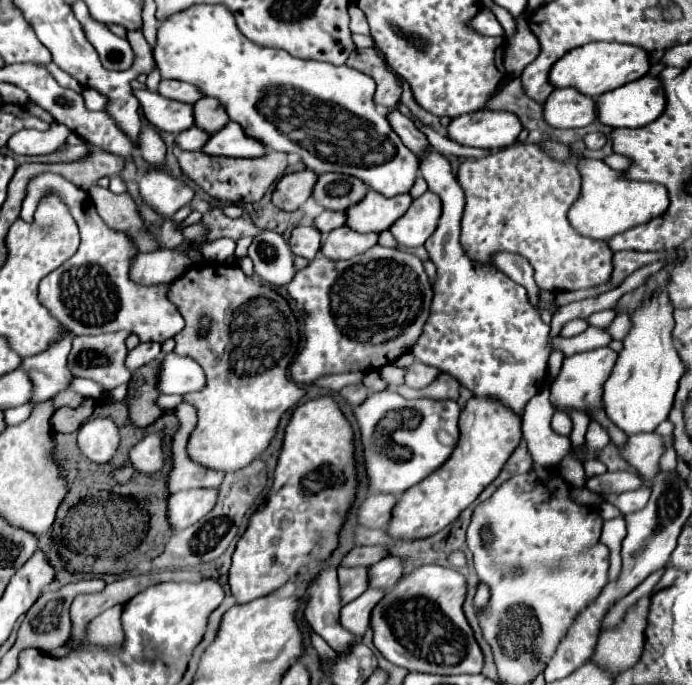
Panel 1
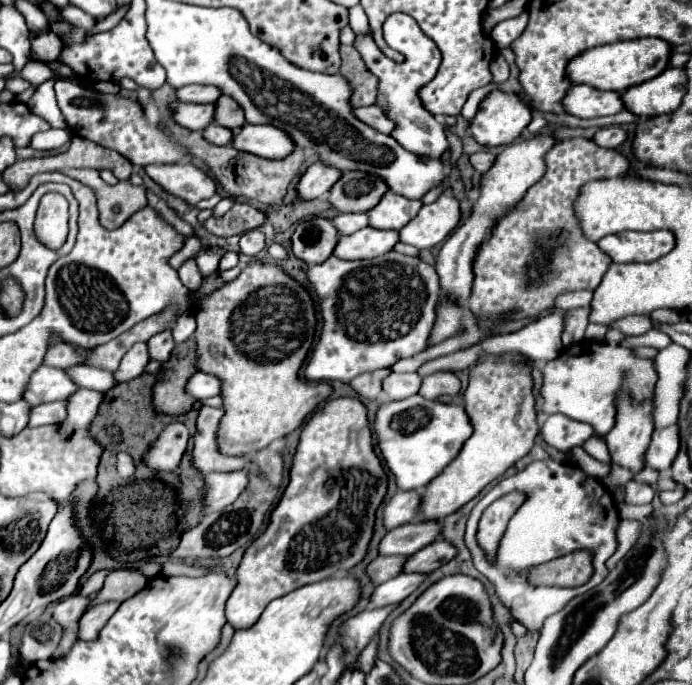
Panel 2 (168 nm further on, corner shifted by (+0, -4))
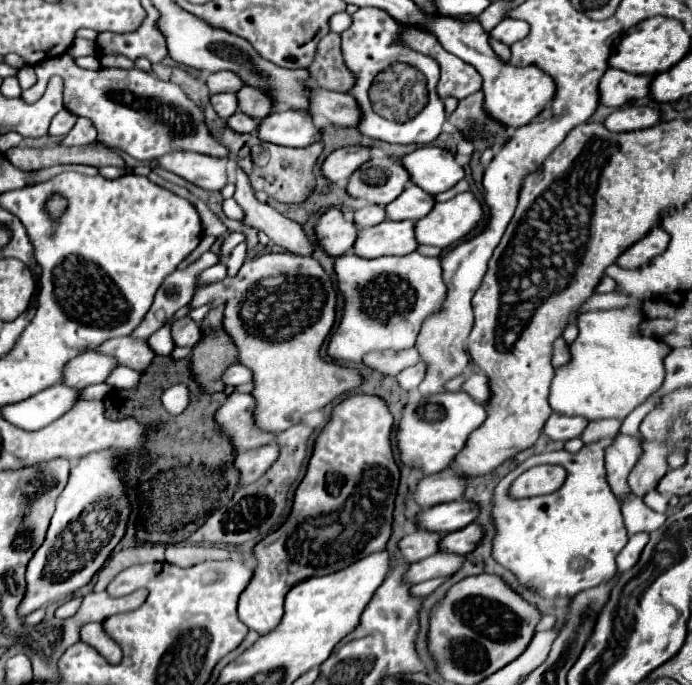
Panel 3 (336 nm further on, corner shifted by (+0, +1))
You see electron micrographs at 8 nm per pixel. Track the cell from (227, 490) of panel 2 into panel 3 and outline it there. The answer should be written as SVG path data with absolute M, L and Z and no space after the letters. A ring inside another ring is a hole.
M266 444L254 450L248 450L244 454L236 454L234 466L240 470L240 486L248 486L256 482L278 458L278 446Z

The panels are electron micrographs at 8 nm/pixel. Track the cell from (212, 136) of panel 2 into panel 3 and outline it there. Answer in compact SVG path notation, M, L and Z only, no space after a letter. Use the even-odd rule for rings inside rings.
M236 112L236 114L234 114L232 118L228 118L226 122L228 122L228 128L230 128L230 130L236 130L238 134L252 132L252 130L256 130L256 126L258 126L250 116L246 116L246 114L242 114L242 112Z

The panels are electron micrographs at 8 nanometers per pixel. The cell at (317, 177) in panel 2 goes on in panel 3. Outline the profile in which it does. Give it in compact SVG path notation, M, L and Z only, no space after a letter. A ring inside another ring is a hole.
M364 146L338 148L330 156L326 156L326 160L322 162L322 166L320 166L322 176L334 184L346 182L350 178L350 174L368 160L368 156L370 156L370 150Z

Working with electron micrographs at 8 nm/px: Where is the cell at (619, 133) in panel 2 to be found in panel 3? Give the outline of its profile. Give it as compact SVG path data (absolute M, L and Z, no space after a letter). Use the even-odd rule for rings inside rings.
M624 106L620 110L614 110L604 120L604 126L610 132L634 132L654 126L658 118L660 118L658 110L652 110L648 106Z

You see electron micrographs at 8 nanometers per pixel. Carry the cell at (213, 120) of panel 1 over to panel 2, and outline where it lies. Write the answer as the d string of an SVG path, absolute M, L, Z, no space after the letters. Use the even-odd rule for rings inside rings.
M222 95L216 103L216 123L224 125L224 127L232 127L234 131L238 131L246 123L244 109L232 97Z

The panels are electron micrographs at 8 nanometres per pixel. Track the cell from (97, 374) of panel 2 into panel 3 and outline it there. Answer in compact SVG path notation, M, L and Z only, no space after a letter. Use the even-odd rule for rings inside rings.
M116 366L112 374L106 378L106 384L112 388L134 388L140 380L140 372L134 372L126 366Z

